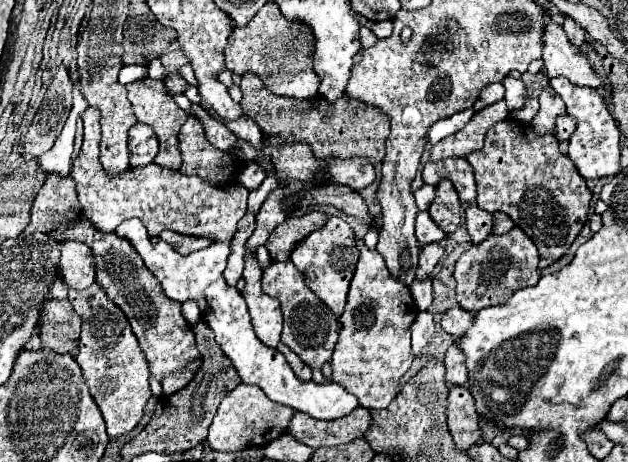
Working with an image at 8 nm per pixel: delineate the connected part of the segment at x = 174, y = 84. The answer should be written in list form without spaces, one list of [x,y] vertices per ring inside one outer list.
[[[172,71],[172,73],[168,73],[168,77],[166,77],[166,89],[168,89],[168,93],[170,95],[176,95],[176,93],[184,93],[184,89],[186,89],[186,81],[178,75],[178,71]]]

